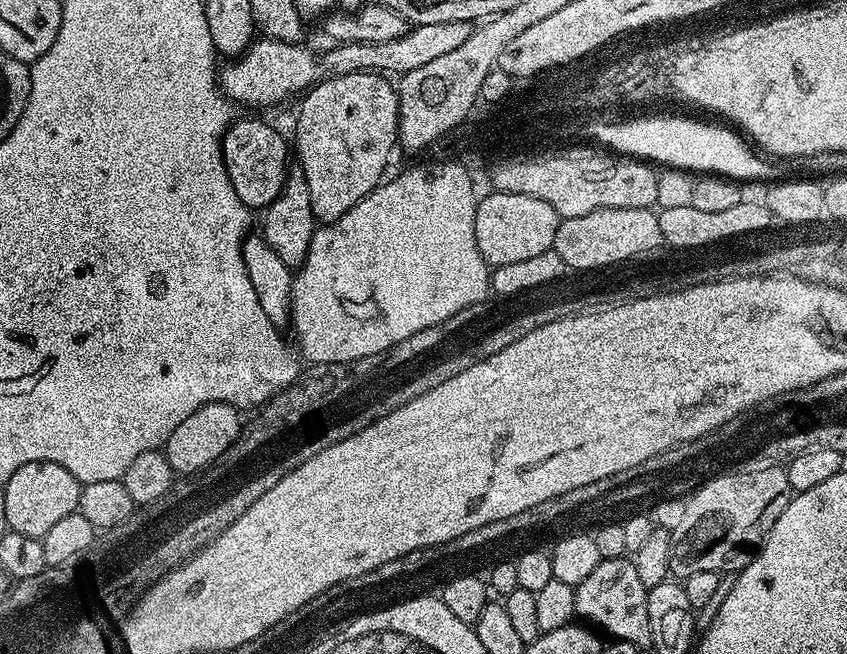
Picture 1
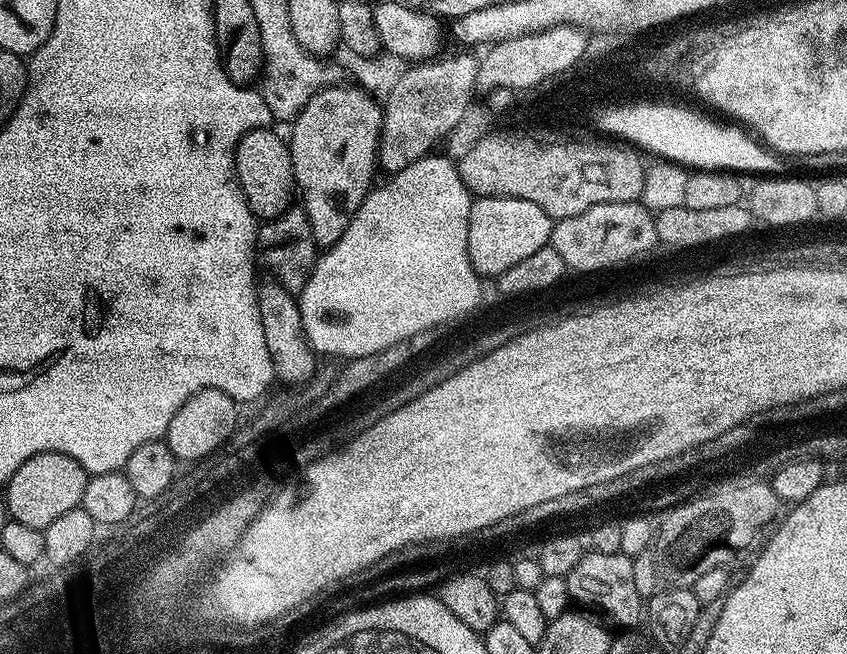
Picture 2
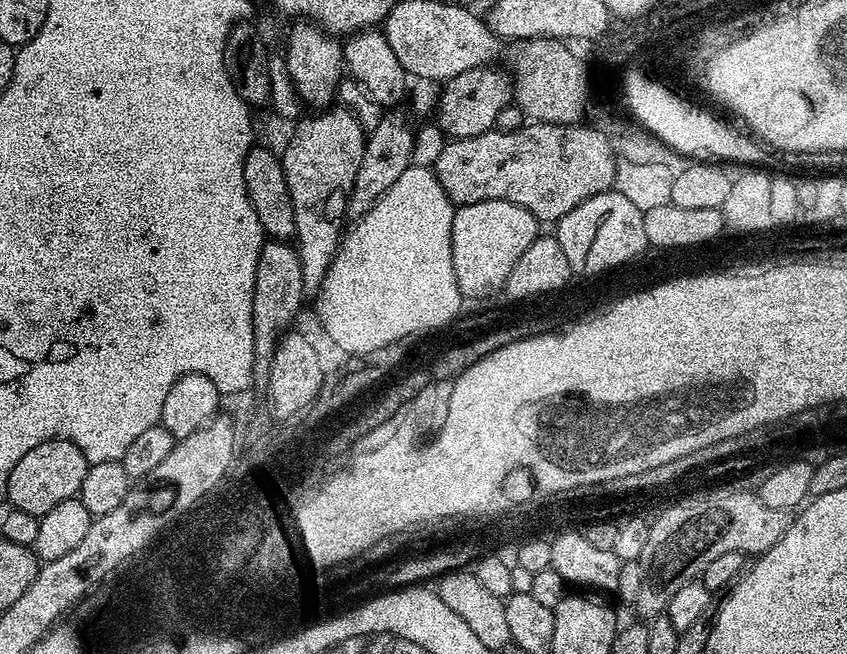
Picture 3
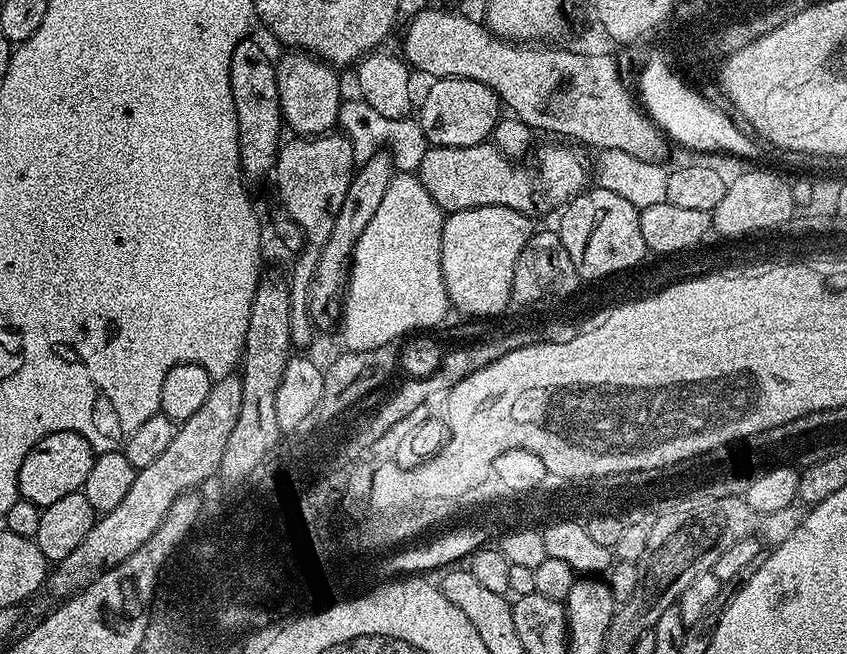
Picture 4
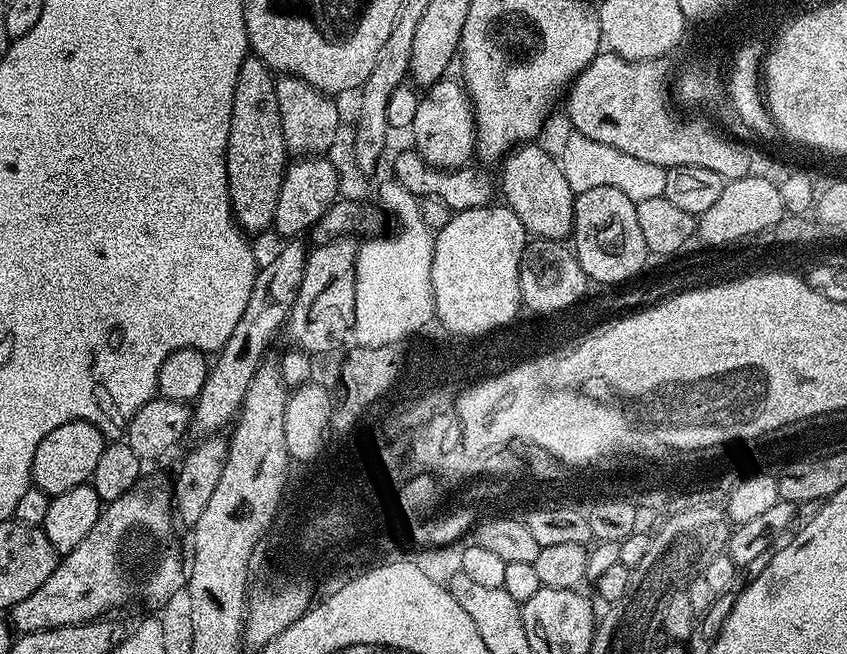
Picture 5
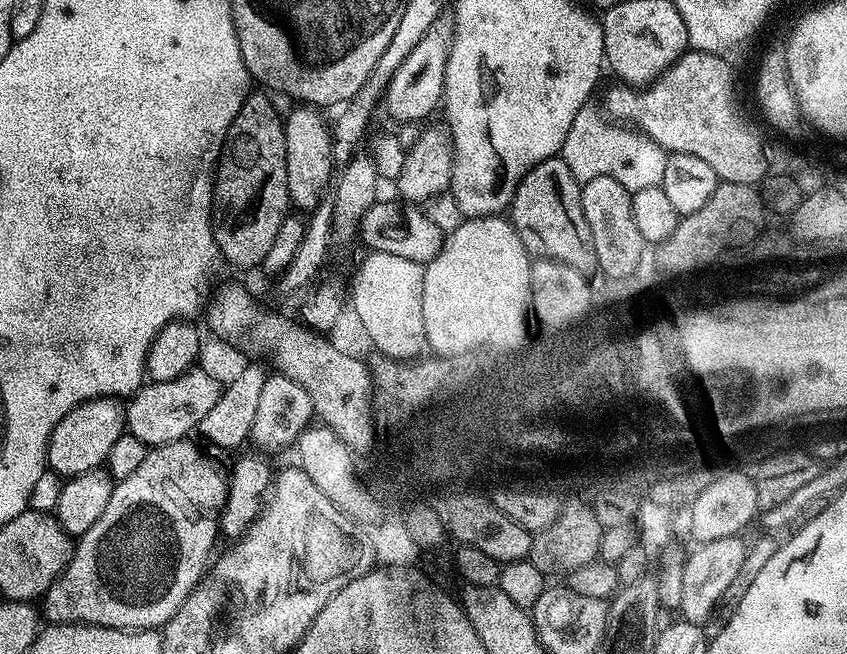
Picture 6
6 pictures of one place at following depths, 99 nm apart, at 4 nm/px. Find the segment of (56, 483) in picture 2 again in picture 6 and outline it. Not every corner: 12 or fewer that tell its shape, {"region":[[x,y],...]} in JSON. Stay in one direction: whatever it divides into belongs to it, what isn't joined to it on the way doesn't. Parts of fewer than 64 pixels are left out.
{"region":[[80,404],[48,439],[61,478],[101,467],[125,435],[121,405]]}

